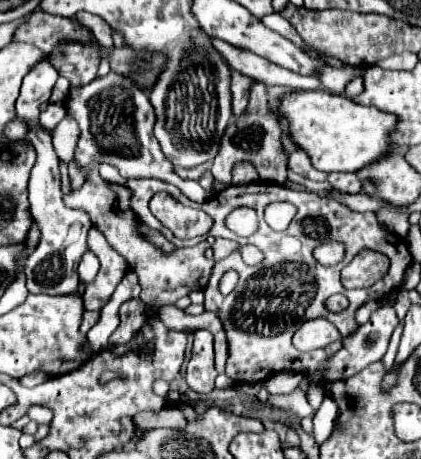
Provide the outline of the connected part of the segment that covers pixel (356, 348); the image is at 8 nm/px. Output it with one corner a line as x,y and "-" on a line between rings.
381,305
369,319
369,323
361,325
353,335
349,335
349,339
343,339
343,349
333,355
333,359
329,359
329,363
323,363
317,371
317,375
325,377
327,381
337,381
337,379
347,379
353,377
357,373
361,373
367,365
379,361
389,345
389,339
393,335
393,329
399,325
399,317
395,313
395,309
391,305

